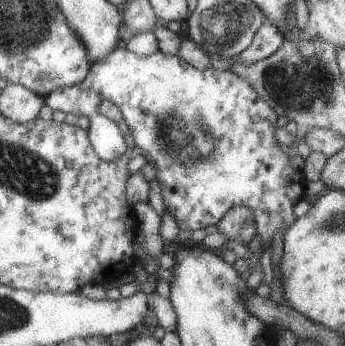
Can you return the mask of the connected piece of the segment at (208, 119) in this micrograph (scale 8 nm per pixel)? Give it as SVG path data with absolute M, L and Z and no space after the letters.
M118 47L95 61L79 84L60 87L46 96L46 103L53 111L59 109L89 118L103 101L119 107L136 143L136 154L144 155L144 159L156 167L165 209L176 219L181 230L196 231L218 225L230 208L248 207L254 213L256 235L260 237L262 249L268 251L274 235L278 231L285 232L297 220L292 209L304 198L308 179L304 170L290 165L288 148L276 140L274 131L278 115L257 93L254 74L250 70L220 71L215 66L196 69L179 57L164 55L160 49L154 55L144 57Z

